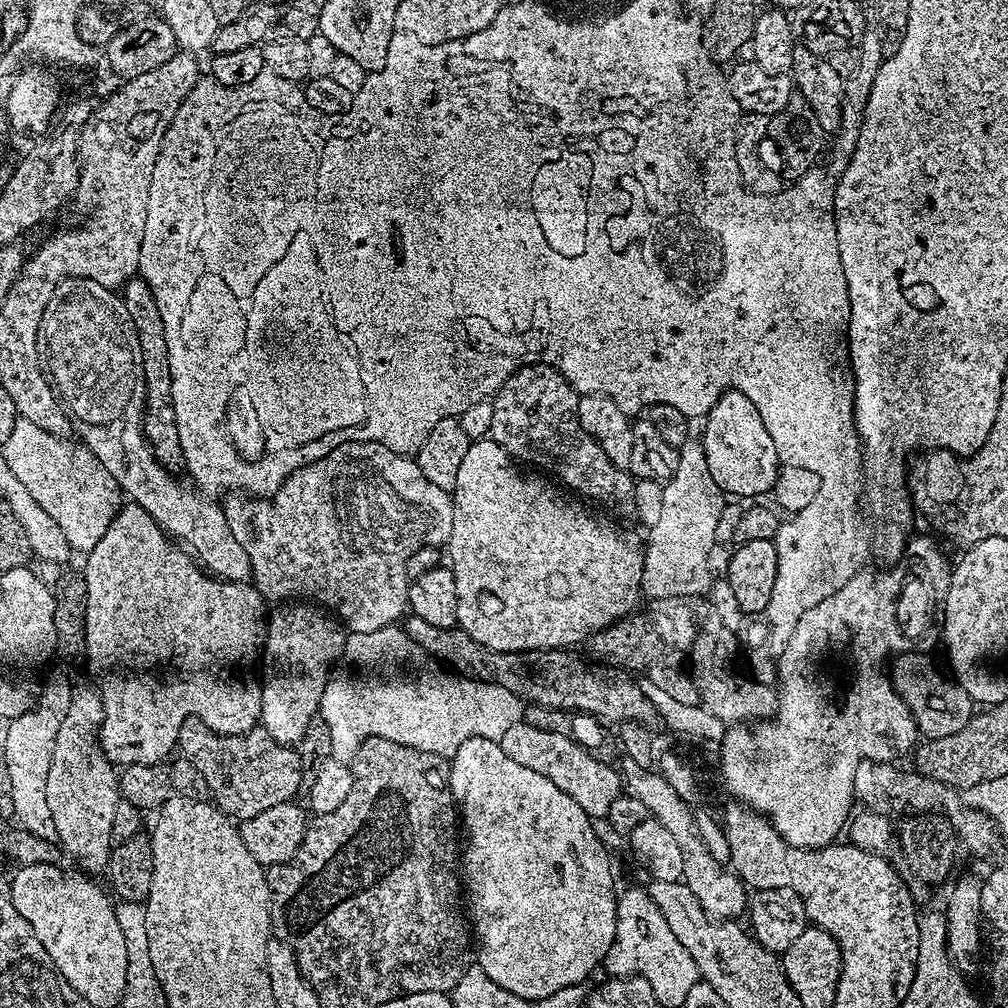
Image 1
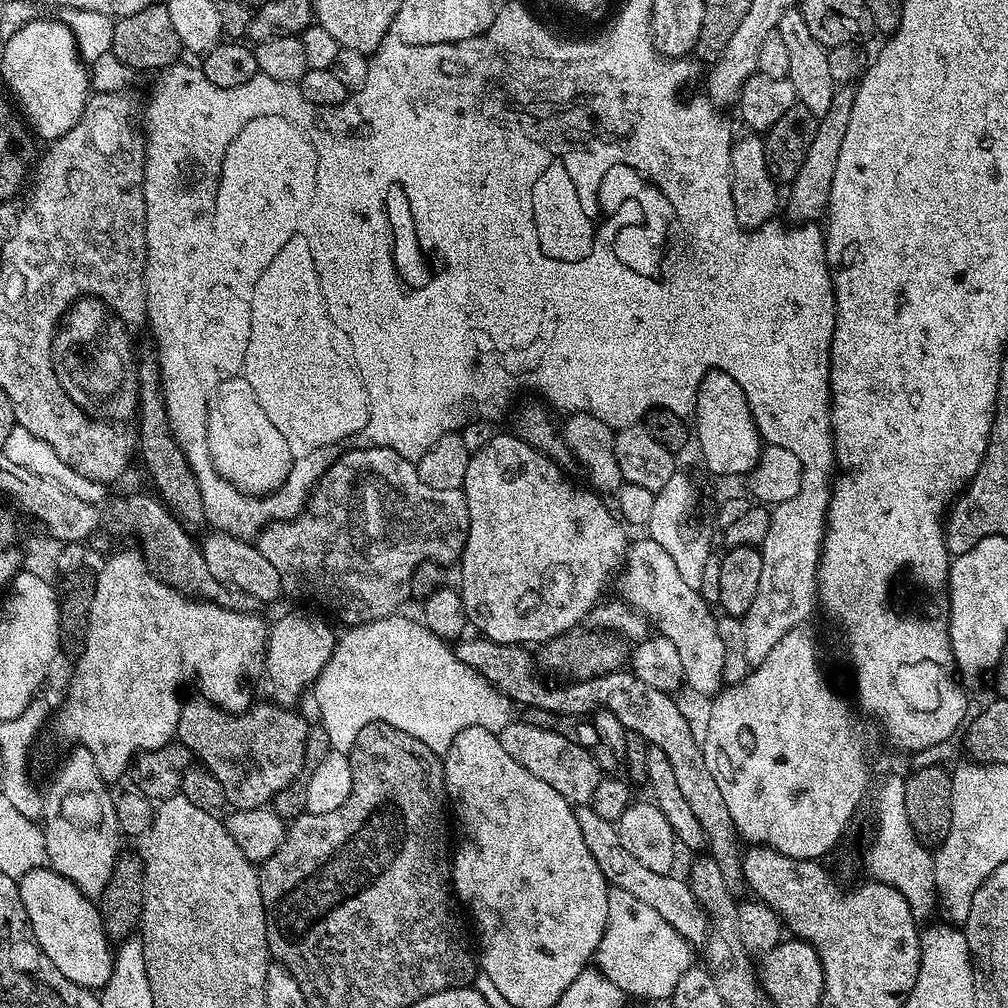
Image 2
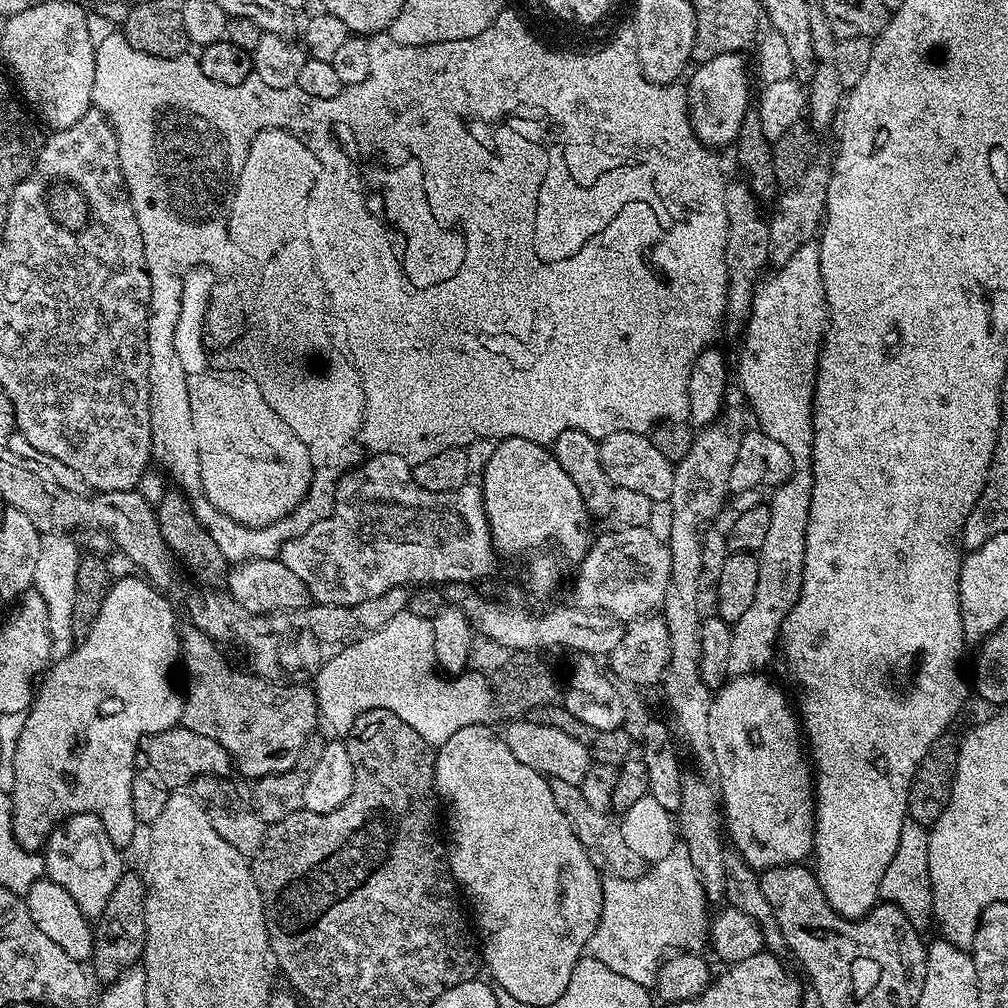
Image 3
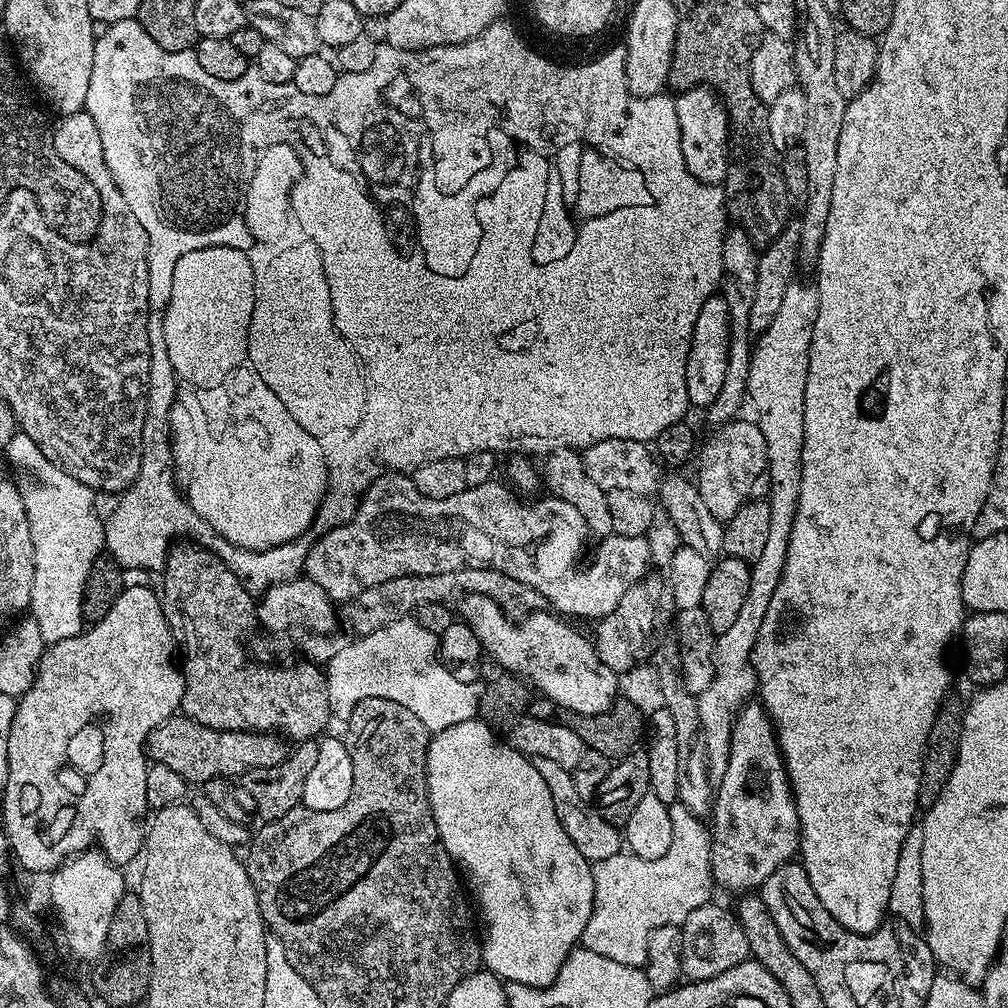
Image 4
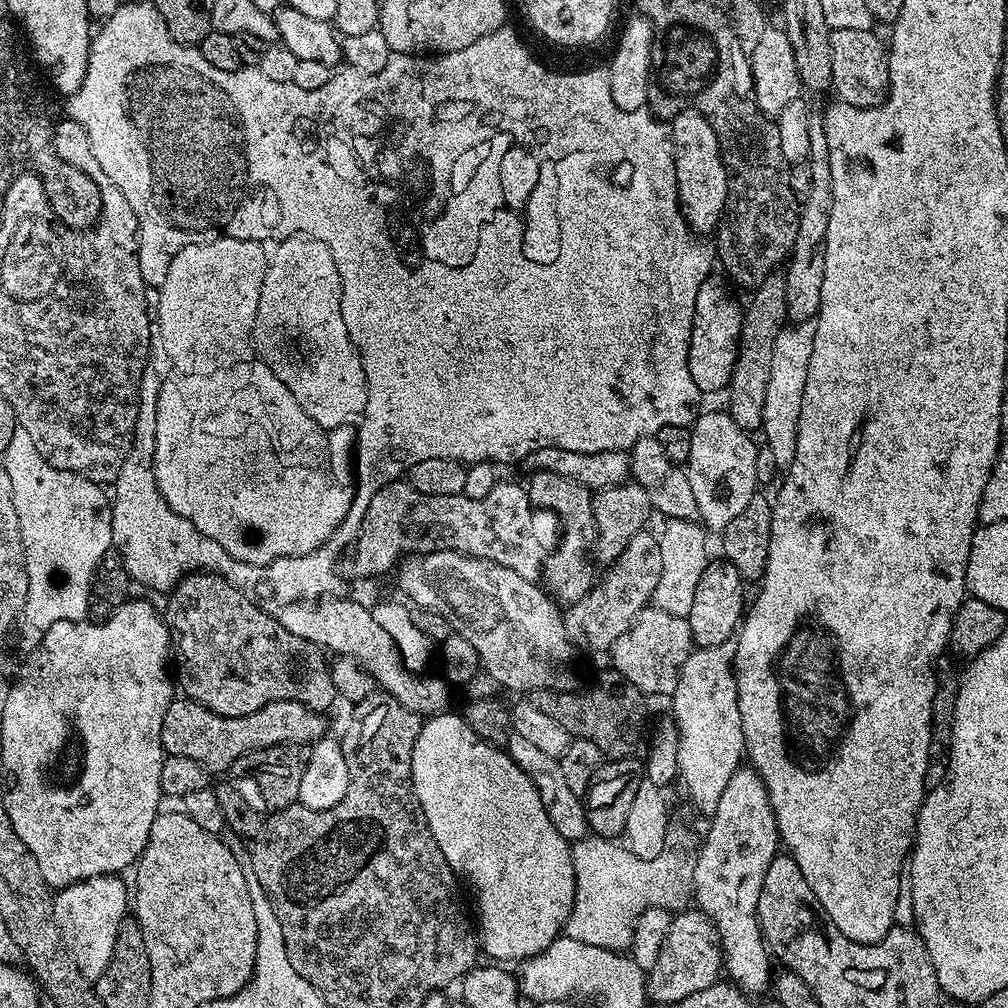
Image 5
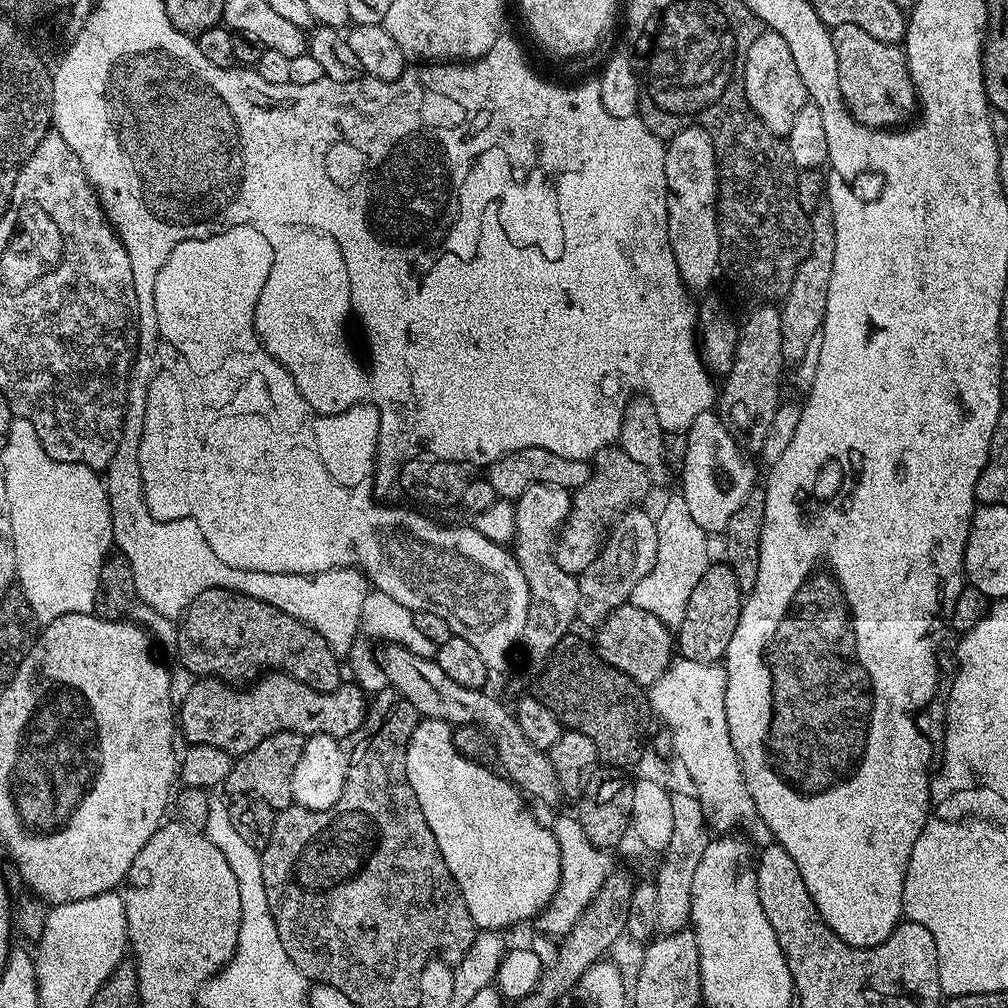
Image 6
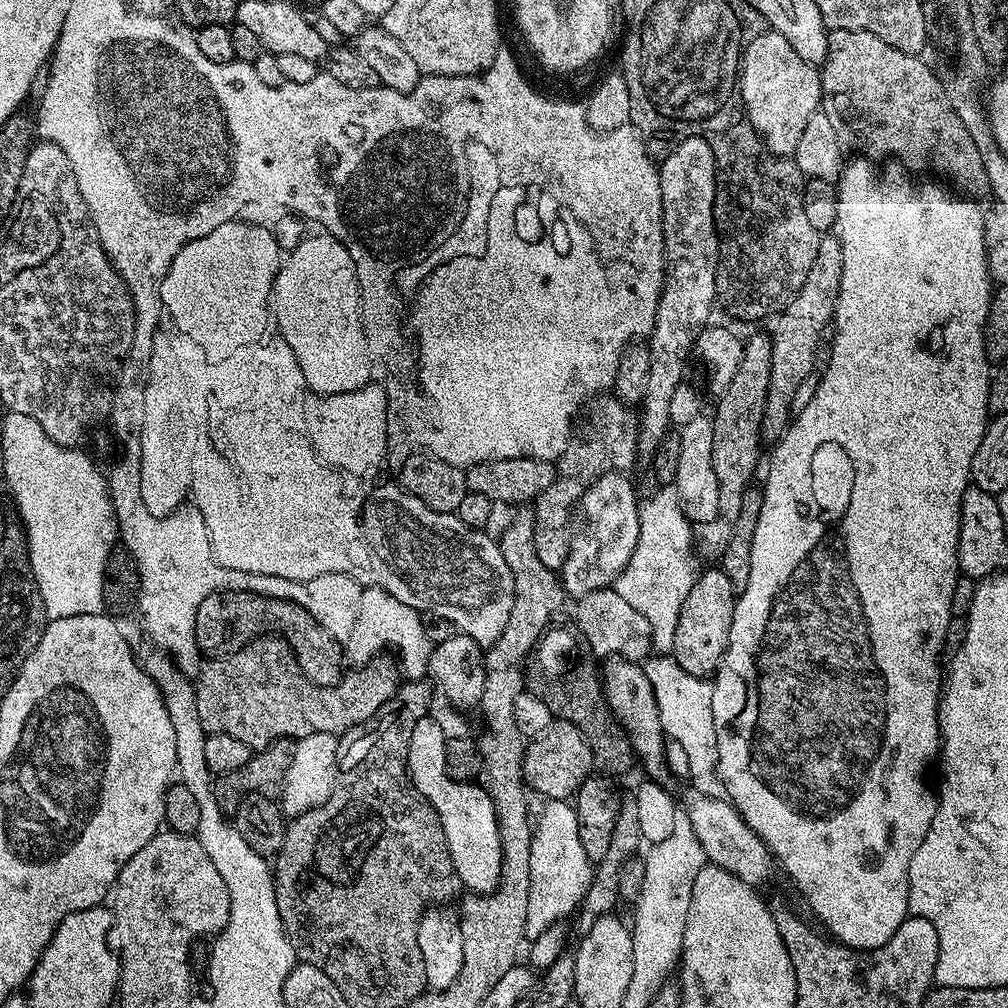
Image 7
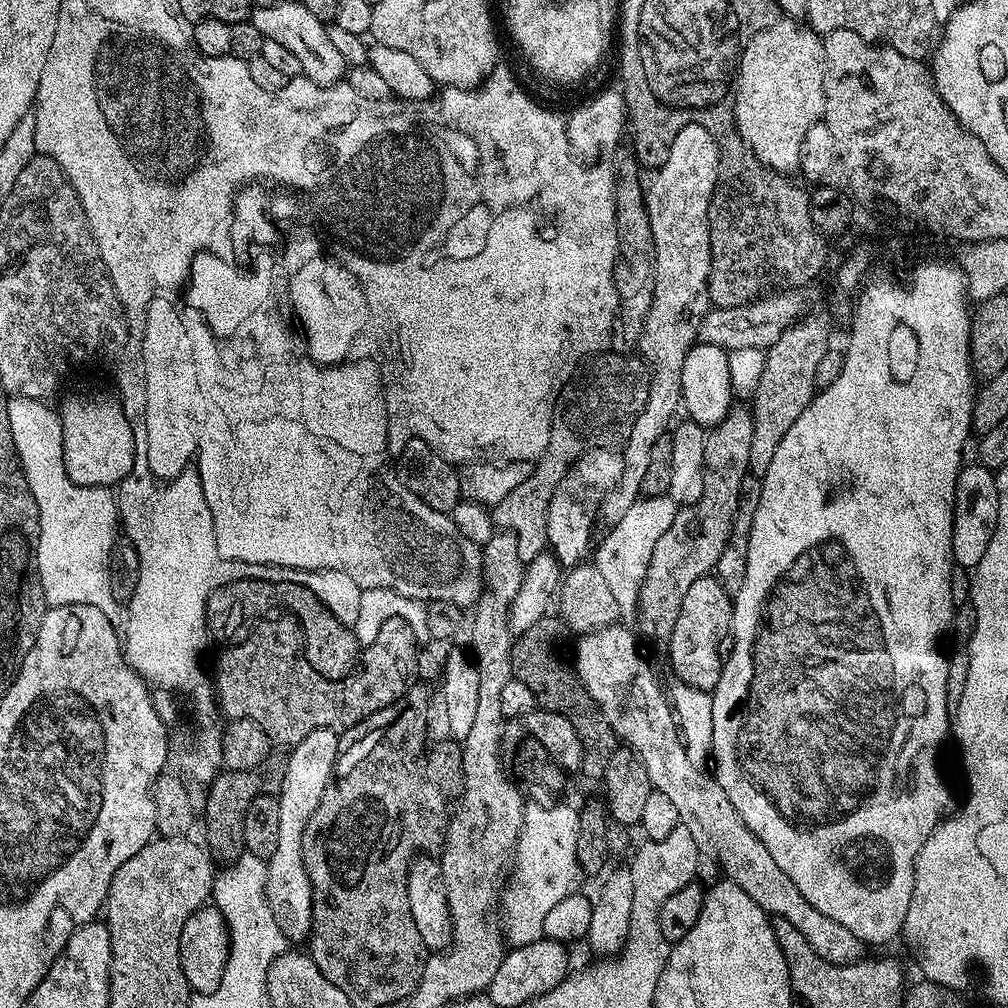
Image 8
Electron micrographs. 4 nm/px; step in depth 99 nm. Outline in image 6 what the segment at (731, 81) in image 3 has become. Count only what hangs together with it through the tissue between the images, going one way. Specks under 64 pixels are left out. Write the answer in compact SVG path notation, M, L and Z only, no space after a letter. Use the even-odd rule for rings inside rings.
M699 126L681 127L667 141L664 153L668 187L668 233L685 288L703 293L720 268L720 231L716 221L716 155L712 136Z

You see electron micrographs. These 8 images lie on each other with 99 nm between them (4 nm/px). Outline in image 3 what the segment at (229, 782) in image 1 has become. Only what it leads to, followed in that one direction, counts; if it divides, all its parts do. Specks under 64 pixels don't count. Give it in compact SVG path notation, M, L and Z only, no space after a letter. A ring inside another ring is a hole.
M195 626L179 633L182 664L188 671L188 693L184 696L184 704L180 708L180 724L186 730L194 730L194 734L202 734L206 738L214 738L232 755L235 771L241 772L248 782L255 782L270 774L282 774L294 766L302 746L306 746L306 738L317 731L316 720L321 719L320 707L316 704L316 694L311 687L303 688L300 682L284 682L276 684L275 679L257 676L251 671L239 672L228 665L223 656L221 645L211 640L205 632Z

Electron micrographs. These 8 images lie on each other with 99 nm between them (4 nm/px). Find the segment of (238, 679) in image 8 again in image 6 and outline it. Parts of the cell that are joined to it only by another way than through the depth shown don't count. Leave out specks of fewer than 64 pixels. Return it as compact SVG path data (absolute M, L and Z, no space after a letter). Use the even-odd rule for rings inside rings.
M272 670L248 687L252 686L245 692L227 692L224 689L227 687L217 686L208 678L196 682L178 704L179 735L181 732L188 744L205 744L223 752L243 754L279 732L296 732L305 738L345 738L365 727L369 711L364 701L366 692L355 683L344 682L332 692L319 692L298 682L289 673Z

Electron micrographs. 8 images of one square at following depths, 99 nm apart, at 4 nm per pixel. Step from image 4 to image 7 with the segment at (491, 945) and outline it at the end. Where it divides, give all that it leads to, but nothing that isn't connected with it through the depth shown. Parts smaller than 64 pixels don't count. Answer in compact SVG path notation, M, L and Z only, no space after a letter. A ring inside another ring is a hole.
M423 716L410 734L408 775L412 778L412 784L431 802L432 809L442 822L450 858L456 871L455 879L461 880L472 894L495 892L496 885L500 883L500 870L504 866L504 851L492 795L488 793L487 787L479 783L454 780L448 775L444 766L446 732L440 729L434 716Z

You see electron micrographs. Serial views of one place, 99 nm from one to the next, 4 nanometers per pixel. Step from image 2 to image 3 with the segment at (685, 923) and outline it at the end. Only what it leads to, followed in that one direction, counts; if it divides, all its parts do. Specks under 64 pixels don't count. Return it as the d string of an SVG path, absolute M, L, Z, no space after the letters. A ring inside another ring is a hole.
M549 779L550 794L554 794L554 802L558 802L558 810L566 814L574 834L578 834L578 842L582 842L582 850L586 850L586 858L594 862L597 872L605 877L614 876L616 878L626 878L633 880L642 871L642 862L638 854L628 843L626 838L622 838L622 830L615 819L611 820L611 815L602 810L593 810L586 803L586 798L582 798L582 790L579 784L562 782L561 780Z

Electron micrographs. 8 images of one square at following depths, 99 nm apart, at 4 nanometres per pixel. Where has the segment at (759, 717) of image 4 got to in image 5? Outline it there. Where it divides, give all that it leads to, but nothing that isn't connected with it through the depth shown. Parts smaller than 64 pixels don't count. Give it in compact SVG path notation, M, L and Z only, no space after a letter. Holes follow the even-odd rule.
M742 766L730 778L718 810L714 810L708 833L702 836L694 866L694 900L716 925L720 949L724 952L726 972L739 987L749 994L769 991L773 975L770 953L756 921L758 894L762 894L762 878L770 870L770 862L778 855L782 841L774 810L770 806L770 794L756 769Z

